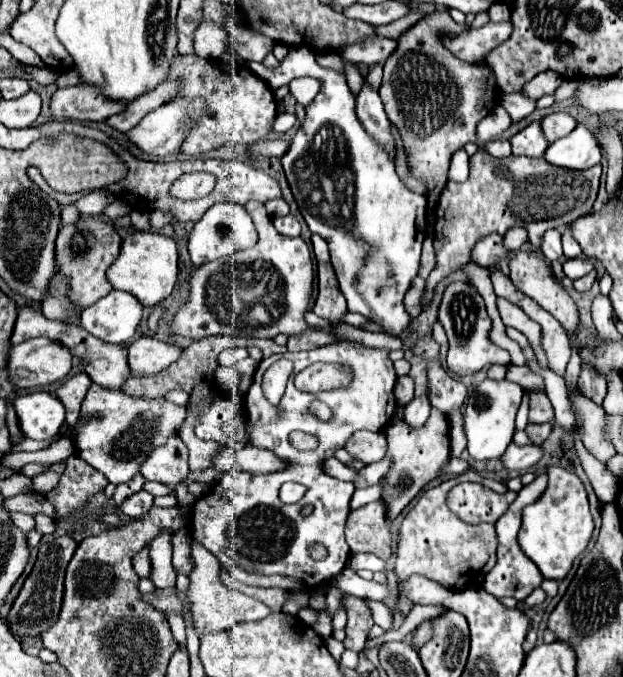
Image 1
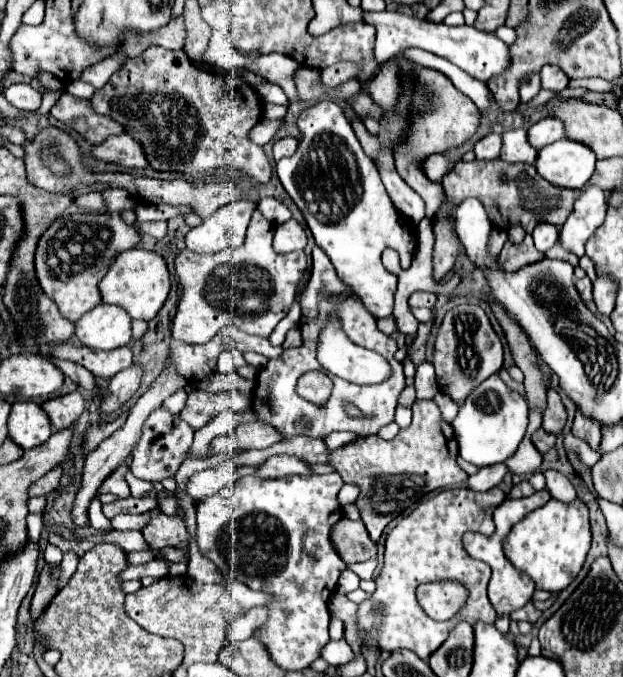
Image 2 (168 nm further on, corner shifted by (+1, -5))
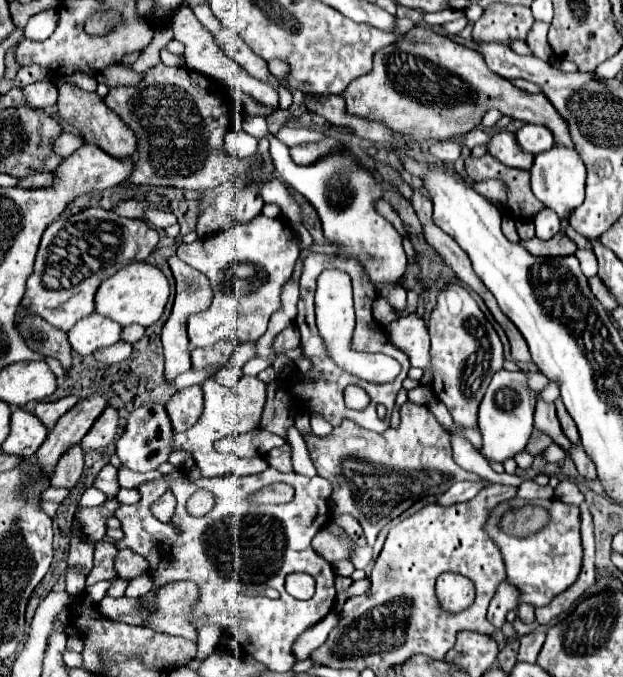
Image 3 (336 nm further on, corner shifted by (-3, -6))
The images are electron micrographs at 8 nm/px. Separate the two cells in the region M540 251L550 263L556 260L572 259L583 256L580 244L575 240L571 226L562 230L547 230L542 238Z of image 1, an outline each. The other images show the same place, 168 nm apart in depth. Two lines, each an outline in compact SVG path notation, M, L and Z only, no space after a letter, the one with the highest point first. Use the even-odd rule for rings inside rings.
M568 226L562 231L562 250L565 259L578 258L583 256L580 244L575 240L571 226Z
M560 229L547 230L542 238L540 251L550 263L563 259L562 231Z

